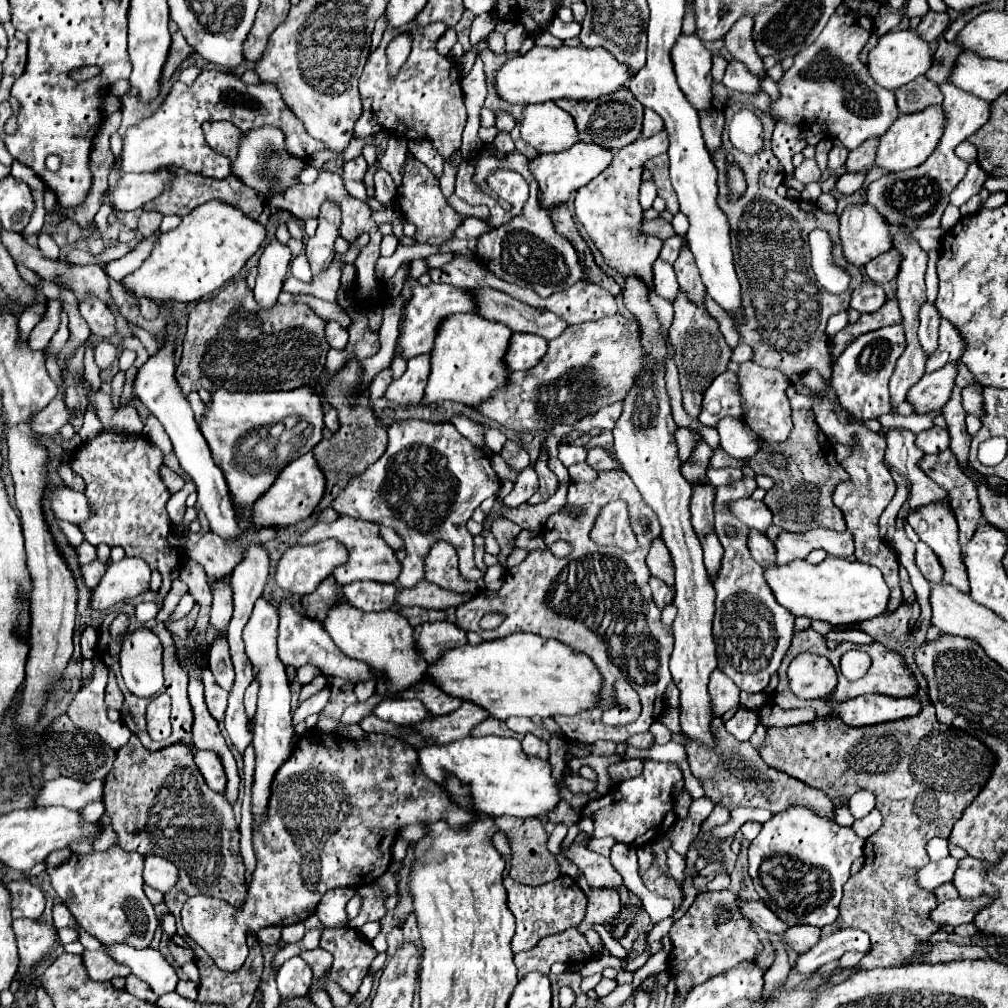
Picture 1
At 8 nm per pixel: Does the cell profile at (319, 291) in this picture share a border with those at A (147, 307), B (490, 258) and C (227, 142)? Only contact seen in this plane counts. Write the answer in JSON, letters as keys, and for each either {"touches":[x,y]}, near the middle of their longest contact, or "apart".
{"A":"apart","B":"apart","C":"apart"}

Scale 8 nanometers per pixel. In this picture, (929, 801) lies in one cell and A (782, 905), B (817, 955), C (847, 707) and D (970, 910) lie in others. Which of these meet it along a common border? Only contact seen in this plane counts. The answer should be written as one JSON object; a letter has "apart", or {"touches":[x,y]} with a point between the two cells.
{"A":{"touches":[840,901]},"B":{"touches":[863,931]},"C":{"touches":[879,723]},"D":{"touches":[933,920]}}

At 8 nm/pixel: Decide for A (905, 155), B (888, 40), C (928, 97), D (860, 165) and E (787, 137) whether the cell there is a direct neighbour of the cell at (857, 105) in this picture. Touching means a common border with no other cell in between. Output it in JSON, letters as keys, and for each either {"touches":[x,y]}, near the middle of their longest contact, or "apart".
{"A":{"touches":[889,126]},"B":{"touches":[876,81]},"C":{"touches":[896,103]},"D":{"touches":[864,141]},"E":{"touches":[789,123]}}

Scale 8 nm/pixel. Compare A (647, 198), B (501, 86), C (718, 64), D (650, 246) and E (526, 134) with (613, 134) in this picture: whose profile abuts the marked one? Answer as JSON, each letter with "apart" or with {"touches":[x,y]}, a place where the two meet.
{"A":"apart","B":{"touches":[593,98]},"C":"apart","D":{"touches":[627,145]},"E":{"touches":[570,116]}}

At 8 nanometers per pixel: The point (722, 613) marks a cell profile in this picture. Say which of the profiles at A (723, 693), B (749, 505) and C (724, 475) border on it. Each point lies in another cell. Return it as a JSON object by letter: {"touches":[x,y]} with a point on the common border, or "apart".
{"A":{"touches":[730,678]},"B":{"touches":[734,515]},"C":{"touches":[730,483]}}

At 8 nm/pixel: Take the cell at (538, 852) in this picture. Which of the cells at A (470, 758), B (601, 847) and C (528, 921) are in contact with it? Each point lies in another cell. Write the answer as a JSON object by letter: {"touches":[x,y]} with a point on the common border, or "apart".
{"A":{"touches":[516,817]},"B":"apart","C":{"touches":[533,885]}}

